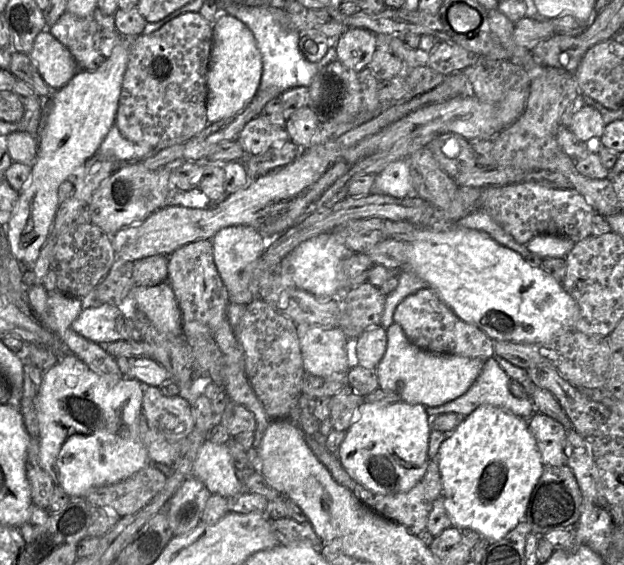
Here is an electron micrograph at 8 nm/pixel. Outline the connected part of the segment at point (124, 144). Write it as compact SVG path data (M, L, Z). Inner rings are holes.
M114 124L101 143L98 154L118 163L129 163L152 156L155 151L153 147L142 146L125 138Z

